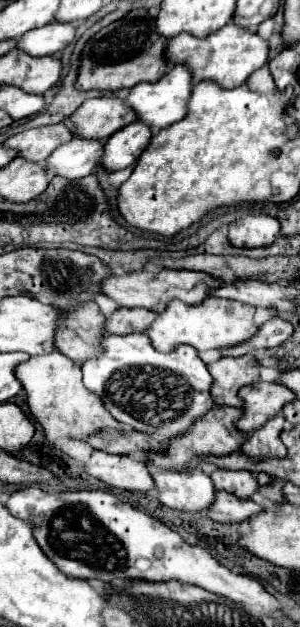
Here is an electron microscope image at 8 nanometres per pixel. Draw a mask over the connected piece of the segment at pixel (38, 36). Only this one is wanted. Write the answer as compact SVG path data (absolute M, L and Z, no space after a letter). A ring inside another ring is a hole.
M53 21L45 27L25 33L21 39L17 39L17 49L25 51L27 55L33 55L33 57L45 57L45 55L63 51L73 41L73 37L75 37L75 25Z

